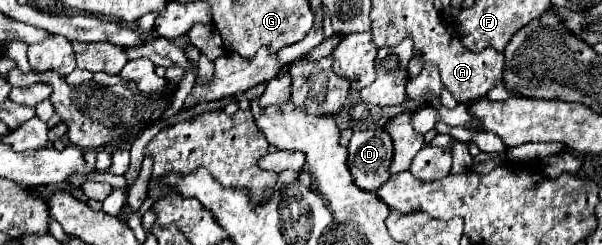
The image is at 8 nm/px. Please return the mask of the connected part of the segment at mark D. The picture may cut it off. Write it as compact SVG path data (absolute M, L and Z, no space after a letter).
M384 130L354 132L352 140L348 144L348 168L352 172L352 178L354 178L356 186L364 188L364 190L370 190L370 192L378 190L390 178L388 166L392 162L392 152L394 152L392 140Z

